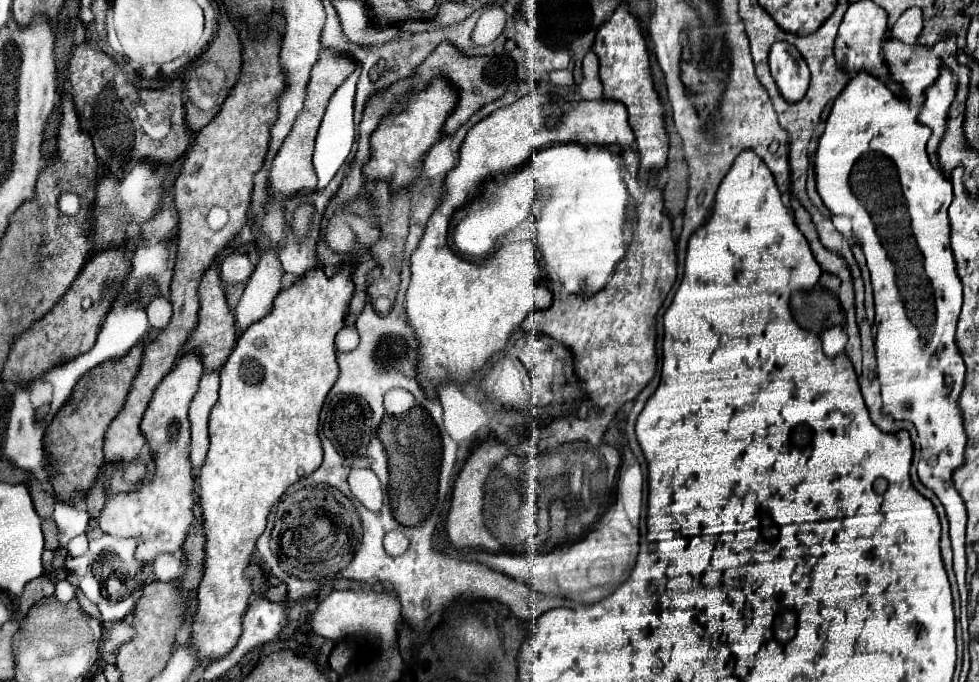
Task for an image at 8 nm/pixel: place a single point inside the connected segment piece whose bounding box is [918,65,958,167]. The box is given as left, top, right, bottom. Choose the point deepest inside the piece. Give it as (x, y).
(938, 97)

